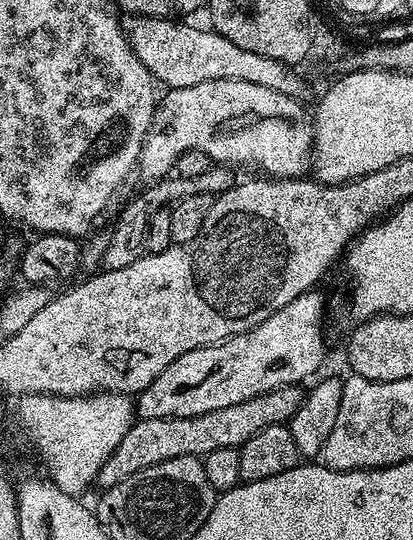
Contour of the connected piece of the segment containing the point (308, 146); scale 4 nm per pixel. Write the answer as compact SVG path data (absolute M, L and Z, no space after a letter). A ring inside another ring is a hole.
M211 80L203 81L200 84L193 84L190 87L179 89L168 89L165 94L160 97L155 113L152 116L152 126L148 130L147 136L144 138L143 148L140 149L140 160L138 162L138 171L147 180L160 180L168 177L172 170L176 167L179 156L185 151L203 151L207 152L210 161L225 166L243 166L245 168L253 168L255 172L264 172L271 178L299 178L302 177L310 169L311 155L313 153L313 119L301 107L302 103L298 99L287 96L283 92L275 92L271 88L263 88L263 84L249 84L247 81L239 80Z

